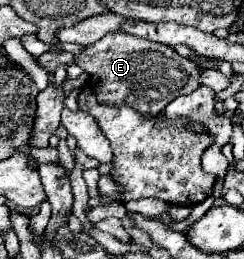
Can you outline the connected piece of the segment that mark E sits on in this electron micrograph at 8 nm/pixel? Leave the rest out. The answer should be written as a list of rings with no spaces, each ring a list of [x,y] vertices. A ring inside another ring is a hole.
[[[126,32],[106,34],[92,46],[86,46],[78,56],[76,64],[90,76],[92,92],[100,104],[108,106],[130,106],[144,118],[158,116],[168,102],[178,96],[190,94],[200,86],[200,64],[178,56],[174,48],[162,46]]]

